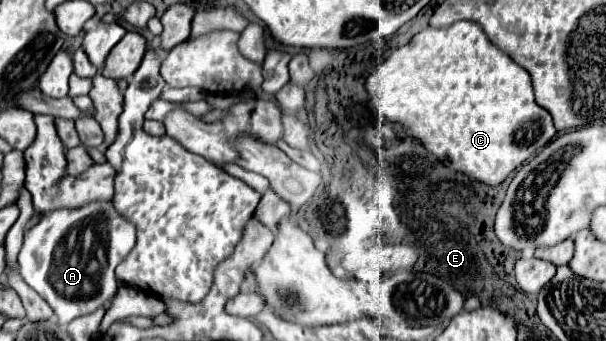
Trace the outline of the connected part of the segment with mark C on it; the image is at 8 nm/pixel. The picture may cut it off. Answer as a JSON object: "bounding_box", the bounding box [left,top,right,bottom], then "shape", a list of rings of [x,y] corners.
{"bounding_box":[367,21,557,185],"shape":[[[459,21],[441,29],[427,25],[369,75],[367,91],[373,103],[377,99],[377,111],[385,119],[405,123],[409,133],[437,159],[487,185],[499,185],[557,135],[551,113],[535,103],[529,73],[493,45],[475,21]]]}

